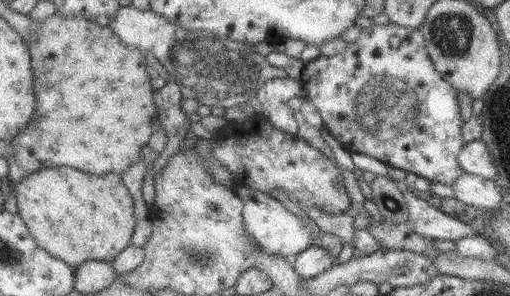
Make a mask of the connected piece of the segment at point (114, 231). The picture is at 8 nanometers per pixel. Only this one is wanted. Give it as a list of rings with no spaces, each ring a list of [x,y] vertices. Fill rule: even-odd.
[[[72,167],[40,169],[24,177],[16,186],[18,215],[25,221],[37,245],[73,268],[88,260],[110,262],[122,250],[131,246],[131,237],[137,225],[132,195],[122,181],[122,177],[116,173],[106,173],[104,177],[98,177],[92,173],[82,173]]]

